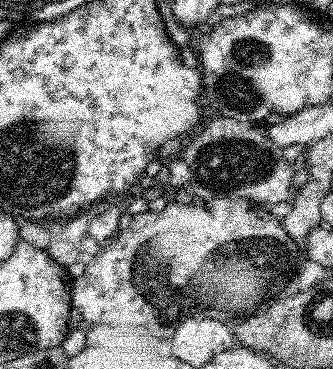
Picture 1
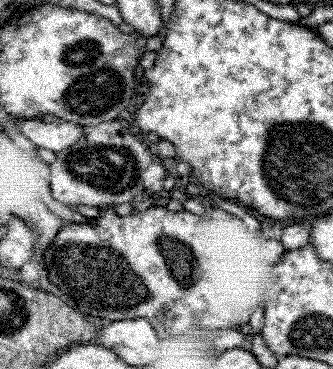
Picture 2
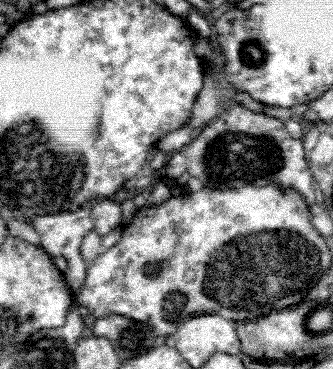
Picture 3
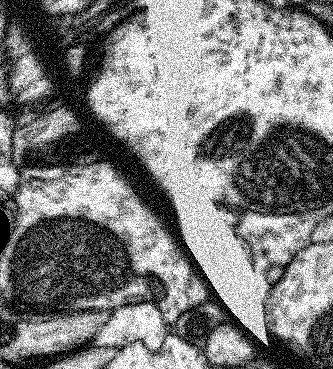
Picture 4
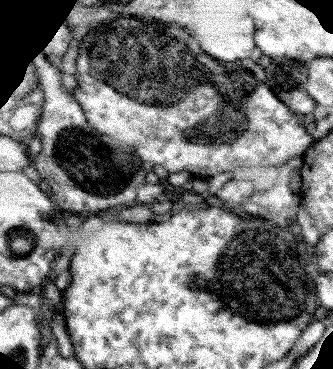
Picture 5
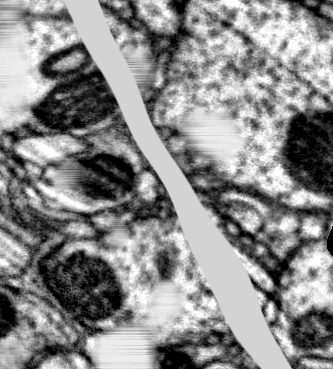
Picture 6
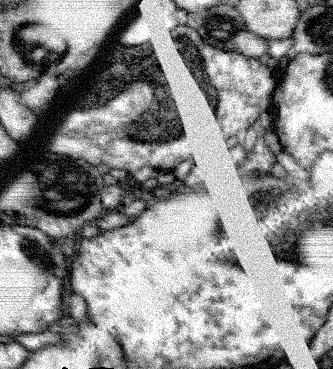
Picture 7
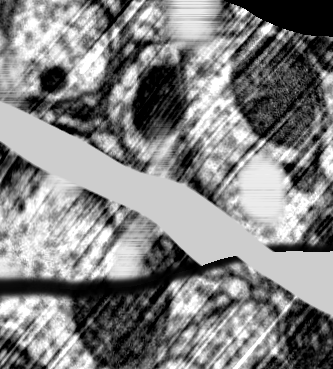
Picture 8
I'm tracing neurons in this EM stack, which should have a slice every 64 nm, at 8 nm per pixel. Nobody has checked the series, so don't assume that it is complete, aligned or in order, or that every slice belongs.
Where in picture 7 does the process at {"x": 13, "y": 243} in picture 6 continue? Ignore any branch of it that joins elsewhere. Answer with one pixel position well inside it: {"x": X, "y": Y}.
{"x": 19, "y": 121}

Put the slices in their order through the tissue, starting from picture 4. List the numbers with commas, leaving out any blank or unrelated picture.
4, 8, 3, 5, 7, 1, 2, 6

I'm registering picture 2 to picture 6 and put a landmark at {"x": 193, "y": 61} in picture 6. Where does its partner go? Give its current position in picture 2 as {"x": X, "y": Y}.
{"x": 180, "y": 68}

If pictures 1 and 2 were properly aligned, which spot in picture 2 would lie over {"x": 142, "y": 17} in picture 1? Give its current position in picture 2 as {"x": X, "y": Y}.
{"x": 190, "y": 17}

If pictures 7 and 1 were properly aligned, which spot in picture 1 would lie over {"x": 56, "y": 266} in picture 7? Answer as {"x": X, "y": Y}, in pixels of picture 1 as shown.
{"x": 219, "y": 86}

